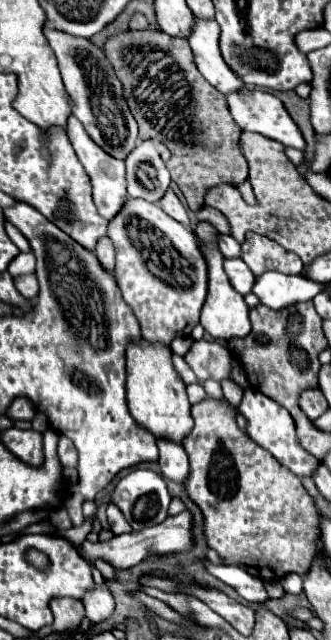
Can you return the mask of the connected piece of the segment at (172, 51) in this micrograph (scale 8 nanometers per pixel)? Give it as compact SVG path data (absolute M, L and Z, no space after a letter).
M153 23L143 31L125 31L109 37L105 41L105 57L123 83L125 101L139 123L139 139L157 139L171 151L171 159L165 165L191 211L203 207L203 195L209 187L221 183L239 185L247 179L247 161L239 147L241 129L237 129L227 109L225 95L217 93L197 73L185 39L175 39Z

